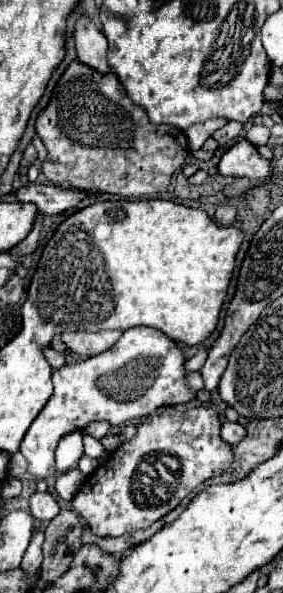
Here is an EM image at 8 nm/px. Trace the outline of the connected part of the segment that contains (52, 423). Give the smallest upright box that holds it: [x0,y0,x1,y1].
[19,327,197,479]

